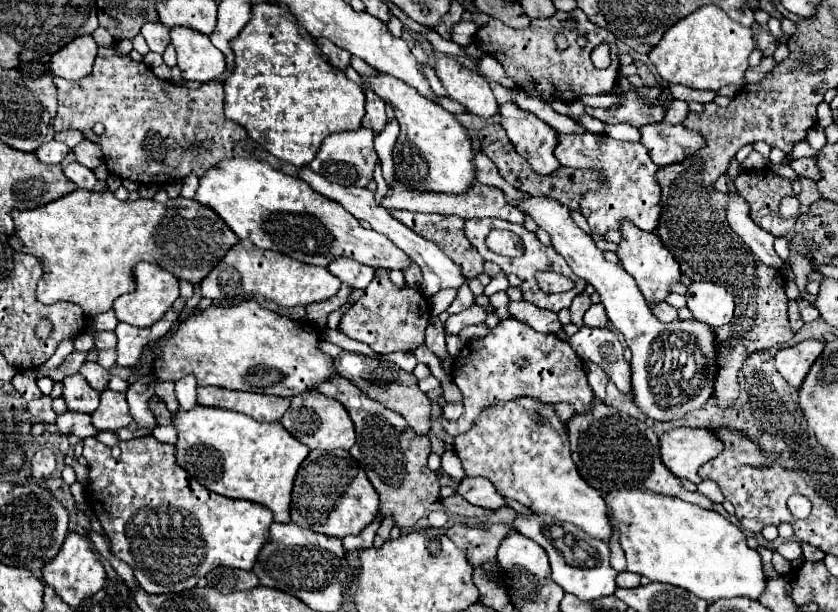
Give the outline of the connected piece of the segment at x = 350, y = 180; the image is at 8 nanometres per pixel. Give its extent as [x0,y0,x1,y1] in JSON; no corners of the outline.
[310,128,380,188]

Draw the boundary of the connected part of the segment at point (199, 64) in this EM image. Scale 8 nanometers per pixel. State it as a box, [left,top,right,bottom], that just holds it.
[170,28,226,82]

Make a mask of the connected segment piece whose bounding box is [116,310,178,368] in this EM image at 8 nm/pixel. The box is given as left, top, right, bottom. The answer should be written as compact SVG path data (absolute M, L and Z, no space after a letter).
M170 310L170 314L164 320L160 320L158 324L154 324L152 328L134 328L130 324L118 324L118 328L116 328L116 336L118 336L116 366L120 366L120 368L136 366L142 356L144 346L152 340L162 338L170 330L170 326L176 318L178 318L178 312Z

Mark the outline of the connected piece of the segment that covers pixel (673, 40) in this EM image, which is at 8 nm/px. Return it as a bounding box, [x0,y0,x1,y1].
[648,6,754,90]

